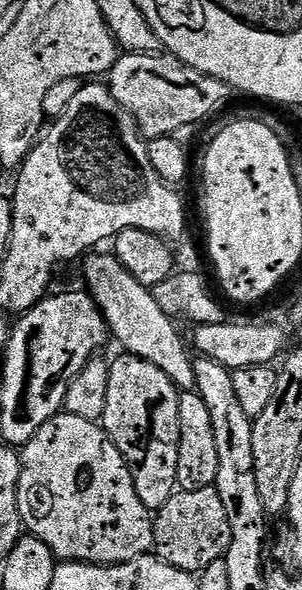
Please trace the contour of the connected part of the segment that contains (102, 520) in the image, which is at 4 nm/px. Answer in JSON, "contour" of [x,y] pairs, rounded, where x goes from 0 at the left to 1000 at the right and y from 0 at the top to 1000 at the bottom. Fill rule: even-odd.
{"contour":[[[228,702],[175,705],[156,719],[132,722],[119,729],[109,742],[70,761],[66,771],[73,775],[76,815],[166,814],[166,820],[113,820],[103,827],[86,827],[89,824],[63,825],[60,863],[66,864],[66,878],[73,880],[83,900],[96,907],[119,910],[123,915],[149,919],[195,951],[255,953],[265,956],[417,956],[427,949],[454,949],[460,942],[487,941],[513,927],[510,898],[517,888],[503,880],[500,863],[483,861],[477,851],[464,851],[464,844],[450,837],[450,824],[430,802],[427,786],[404,775],[397,763],[381,756],[374,746],[351,737],[348,731],[315,714],[252,708]]]}

